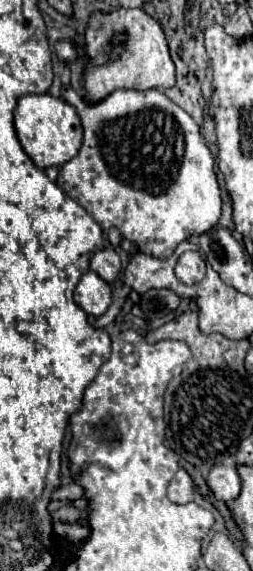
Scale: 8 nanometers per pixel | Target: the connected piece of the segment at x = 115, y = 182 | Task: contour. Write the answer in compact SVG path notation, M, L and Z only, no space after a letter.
M63 88L63 98L75 106L85 138L79 154L63 164L57 186L99 222L101 228L115 226L123 238L137 244L145 254L167 258L183 242L183 232L203 234L211 230L221 216L221 192L213 172L213 156L201 138L195 120L171 102L161 90L115 90L97 104L87 104L71 88Z

